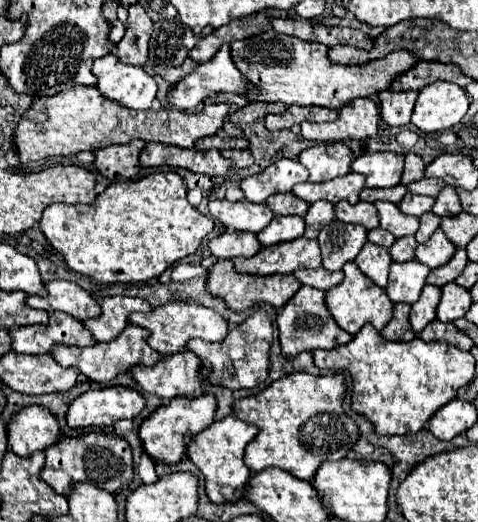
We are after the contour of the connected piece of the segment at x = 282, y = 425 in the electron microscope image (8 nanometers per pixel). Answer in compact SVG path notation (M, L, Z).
M295 371L279 377L257 395L237 399L233 403L233 415L259 427L257 437L245 447L243 461L247 467L255 473L267 467L277 467L297 479L311 481L321 461L337 461L347 457L359 431L341 407L343 391L345 377L341 371L329 375Z

